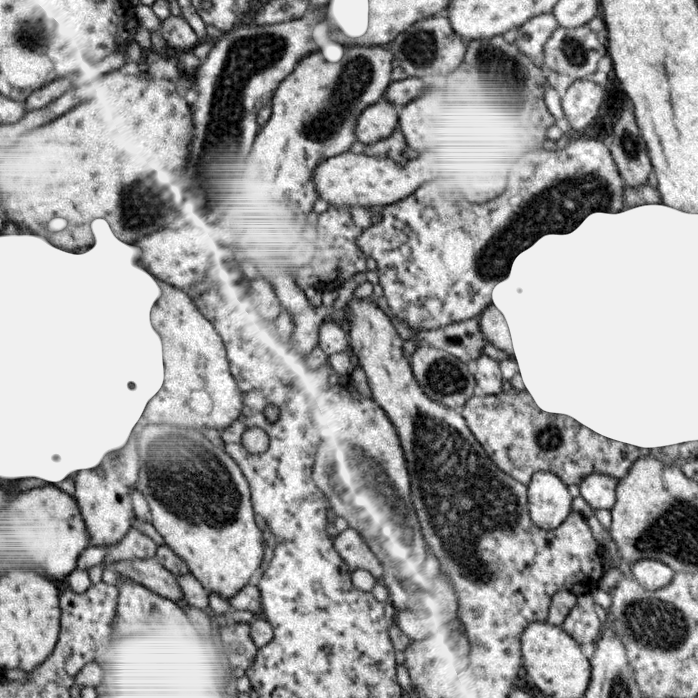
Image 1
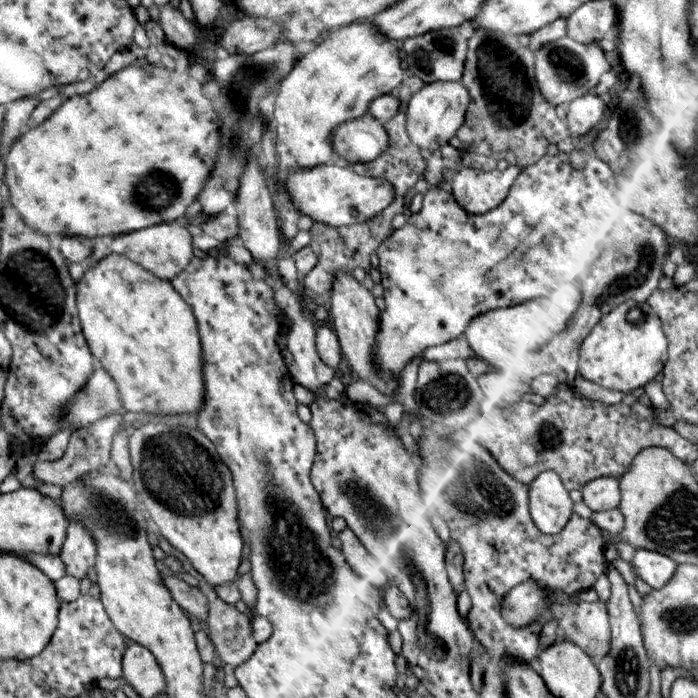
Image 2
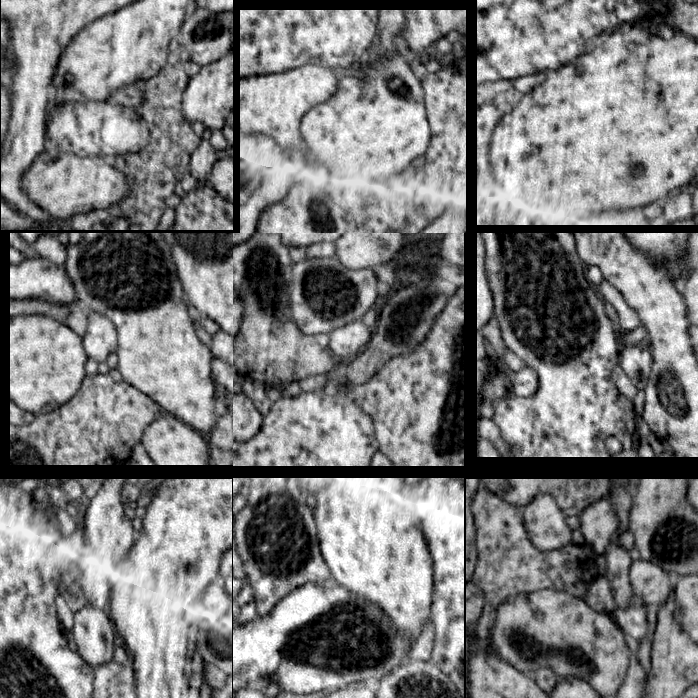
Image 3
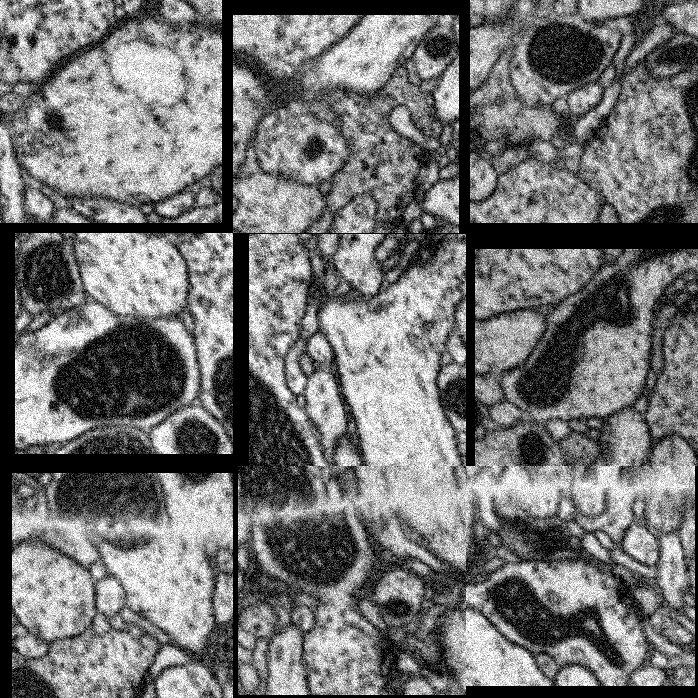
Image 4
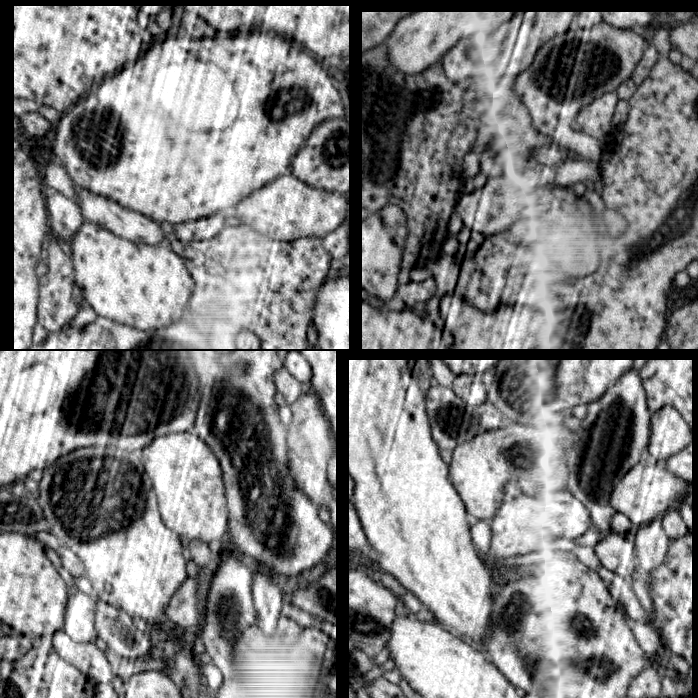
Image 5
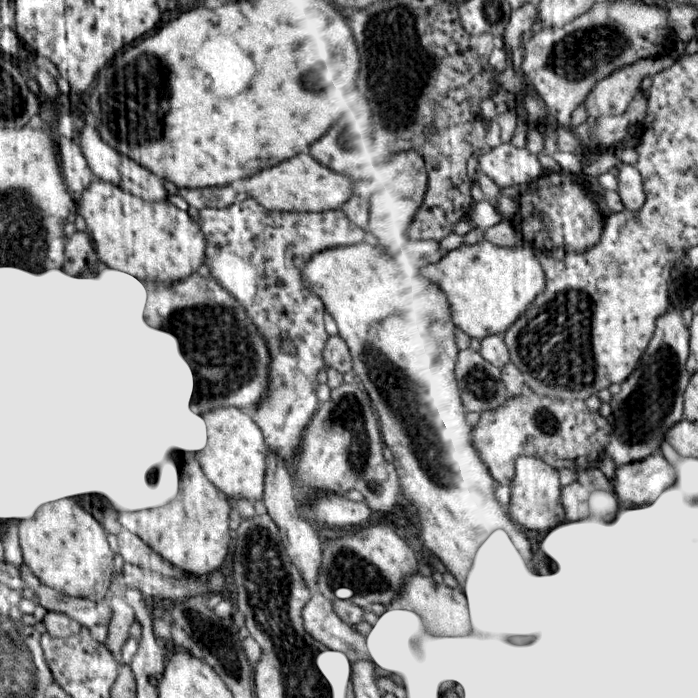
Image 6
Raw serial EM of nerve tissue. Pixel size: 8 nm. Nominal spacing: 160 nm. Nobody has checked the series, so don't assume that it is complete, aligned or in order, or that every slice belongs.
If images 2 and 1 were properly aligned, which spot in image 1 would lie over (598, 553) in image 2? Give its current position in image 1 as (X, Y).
(590, 553)

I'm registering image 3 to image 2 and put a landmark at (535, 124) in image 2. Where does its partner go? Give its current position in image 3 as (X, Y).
(297, 348)

